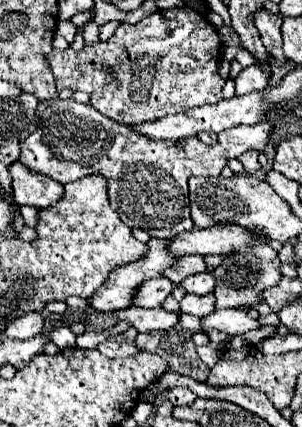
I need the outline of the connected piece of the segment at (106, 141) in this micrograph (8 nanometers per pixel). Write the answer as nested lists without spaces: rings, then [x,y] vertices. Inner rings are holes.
[[[55,97],[39,115],[37,129],[21,141],[19,161],[31,173],[47,175],[63,185],[93,173],[105,175],[111,207],[119,213],[121,221],[131,229],[147,231],[151,237],[167,239],[193,229],[187,179],[191,175],[219,175],[229,159],[235,159],[249,149],[265,151],[273,129],[283,123],[285,119],[275,119],[253,127],[237,125],[225,129],[213,147],[201,143],[199,137],[185,137],[181,141],[149,141],[131,131],[131,127],[101,115],[91,105],[81,105],[73,99],[61,101]]]

